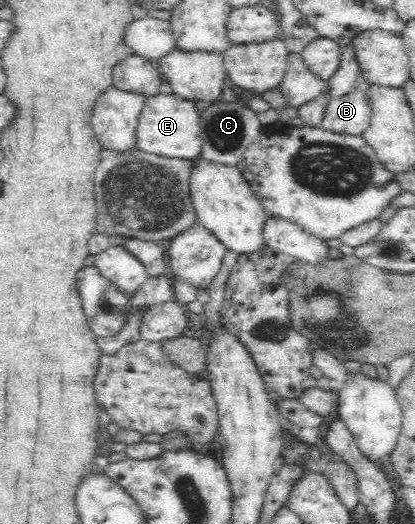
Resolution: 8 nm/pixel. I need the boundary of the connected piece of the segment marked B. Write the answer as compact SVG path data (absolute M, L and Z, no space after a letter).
M349 45L347 48L341 49L338 70L326 81L325 95L327 96L327 101L320 127L335 133L361 135L366 130L371 117L371 108L366 98L370 84L364 80L357 62L354 60L354 55L349 49Z

